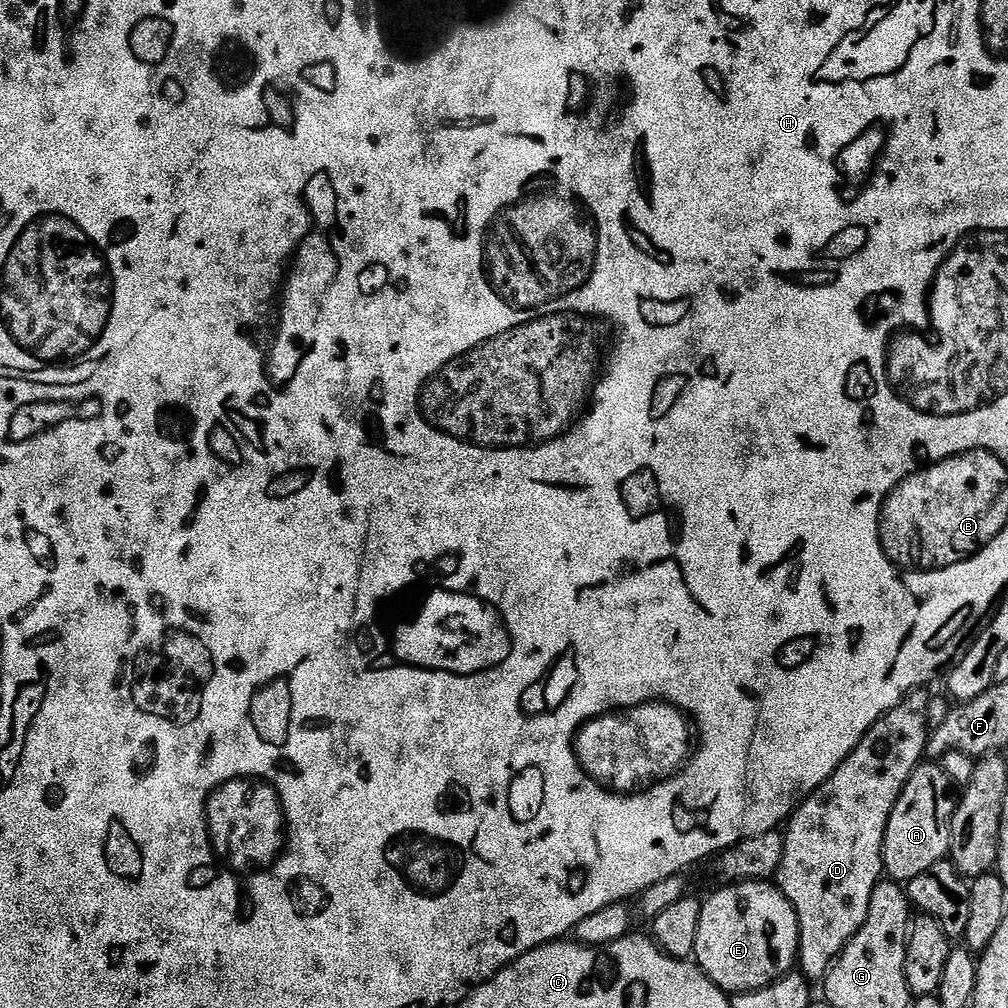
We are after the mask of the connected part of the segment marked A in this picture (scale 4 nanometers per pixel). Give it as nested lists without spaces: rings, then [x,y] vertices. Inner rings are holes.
[[[921,762],[914,770],[914,774],[910,774],[910,778],[890,814],[890,822],[886,826],[884,835],[884,871],[891,879],[897,882],[907,882],[918,878],[918,874],[922,874],[922,870],[930,870],[930,866],[934,866],[951,853],[952,814],[957,805],[954,796],[952,800],[952,791],[954,791],[952,779],[939,763]]]

